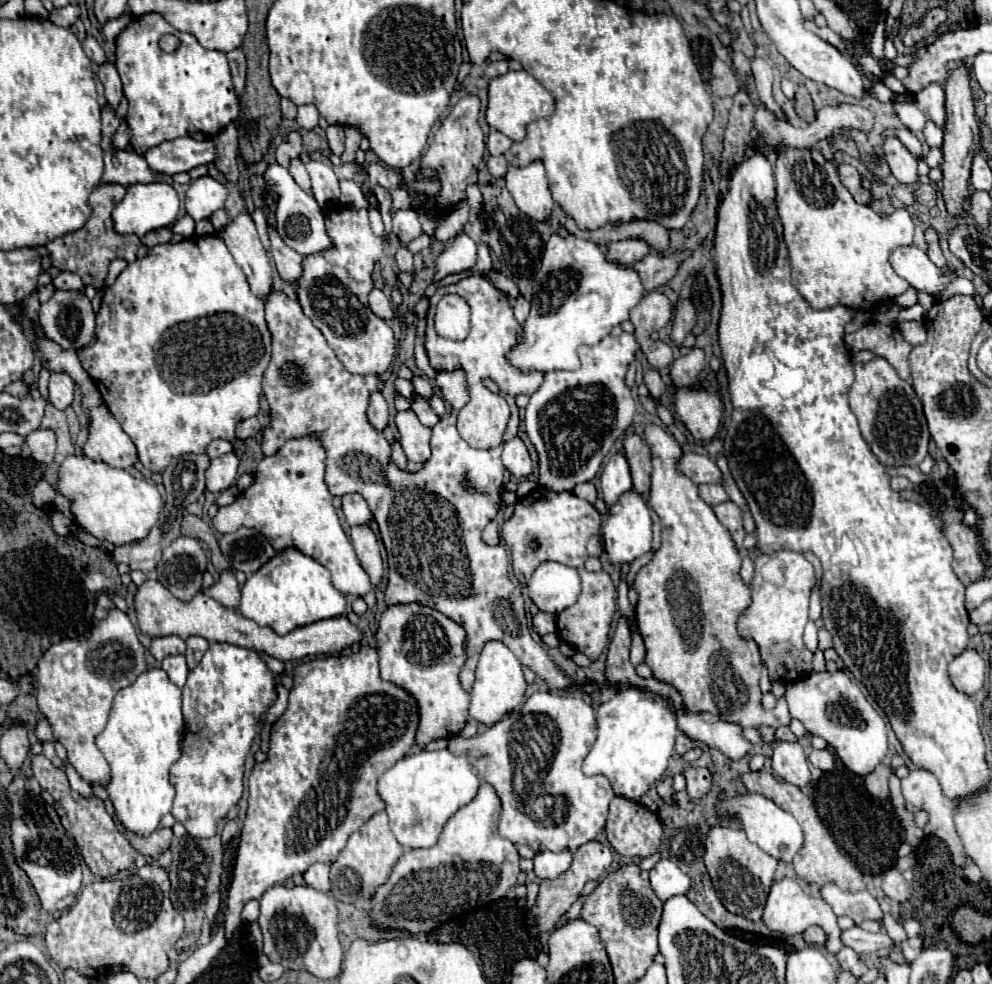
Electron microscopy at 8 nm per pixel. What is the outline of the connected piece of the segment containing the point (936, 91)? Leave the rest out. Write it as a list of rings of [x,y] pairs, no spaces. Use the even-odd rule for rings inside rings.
[[[930,84],[918,94],[914,94],[914,104],[932,120],[936,126],[944,128],[946,110],[944,110],[944,88],[940,84]]]

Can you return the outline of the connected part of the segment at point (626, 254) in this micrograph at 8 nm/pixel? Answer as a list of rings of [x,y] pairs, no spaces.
[[[630,238],[622,242],[610,242],[606,246],[606,260],[620,266],[632,266],[634,262],[642,260],[648,252],[650,252],[650,246],[646,246],[646,242]]]

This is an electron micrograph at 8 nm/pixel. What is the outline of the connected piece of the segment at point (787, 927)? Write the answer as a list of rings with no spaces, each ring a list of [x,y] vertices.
[[[780,878],[772,884],[770,888],[770,894],[768,894],[768,902],[764,906],[764,914],[762,914],[762,920],[764,924],[774,930],[774,932],[782,932],[782,934],[788,934],[788,936],[794,936],[794,934],[802,934],[808,926],[820,926],[826,930],[828,938],[830,938],[830,952],[836,954],[844,944],[840,942],[840,934],[842,930],[838,928],[836,924],[836,916],[832,912],[832,908],[820,900],[820,898],[814,898],[810,894],[806,894],[800,884],[794,880],[794,878]]]

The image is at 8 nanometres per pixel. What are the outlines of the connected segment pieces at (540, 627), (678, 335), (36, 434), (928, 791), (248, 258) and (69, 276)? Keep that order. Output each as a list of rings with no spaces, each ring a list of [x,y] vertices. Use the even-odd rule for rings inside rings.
[[[538,612],[534,616],[534,630],[544,636],[548,632],[556,632],[556,616],[554,614],[546,614],[546,612]]]
[[[678,300],[676,304],[676,316],[674,316],[674,324],[672,324],[672,334],[670,338],[674,340],[674,344],[680,348],[684,338],[692,332],[696,324],[696,314],[694,314],[694,306],[690,300]]]
[[[38,428],[26,436],[26,444],[32,450],[32,458],[36,462],[52,462],[56,452],[56,432]]]
[[[922,768],[912,770],[906,778],[902,778],[902,794],[914,808],[926,810],[930,814],[928,826],[924,826],[924,834],[942,838],[950,848],[954,864],[964,868],[968,856],[954,828],[954,804],[946,800],[934,774]]]
[[[240,214],[236,220],[228,222],[226,228],[216,236],[226,242],[230,254],[236,258],[236,264],[246,274],[250,292],[266,302],[268,294],[274,290],[272,266],[250,214]]]
[[[60,272],[56,278],[52,278],[52,284],[56,290],[84,290],[82,280],[74,272]]]

